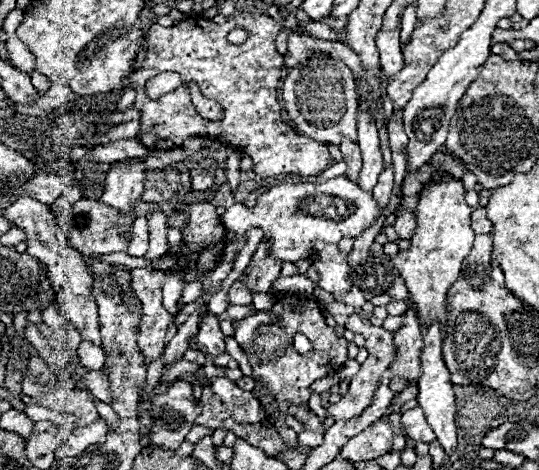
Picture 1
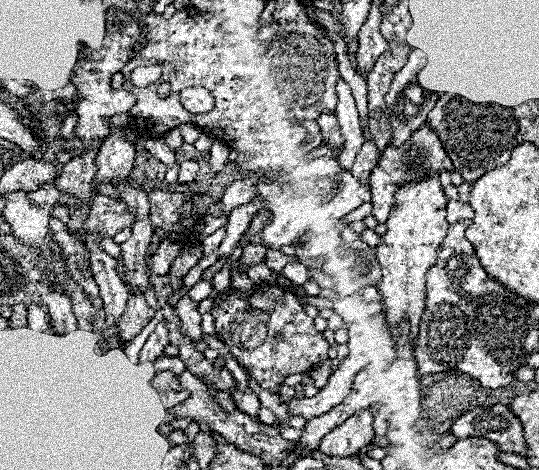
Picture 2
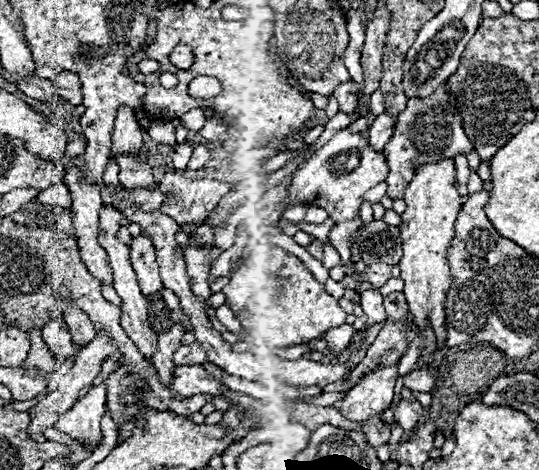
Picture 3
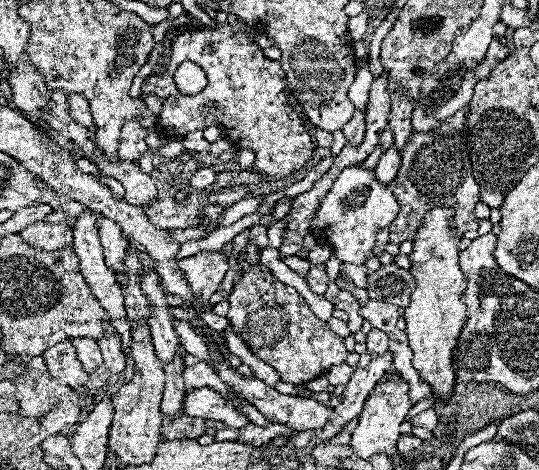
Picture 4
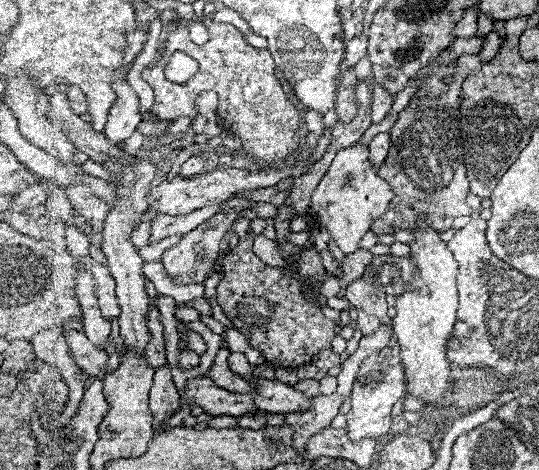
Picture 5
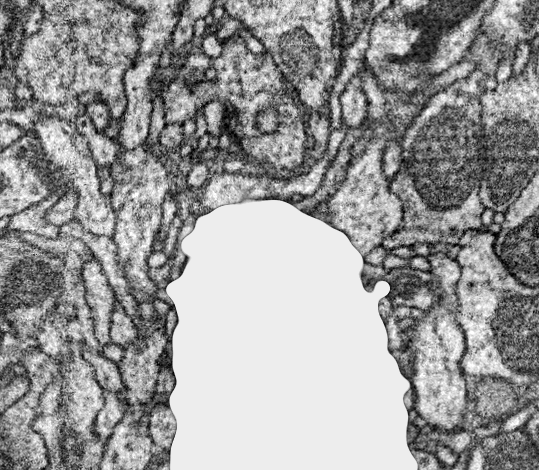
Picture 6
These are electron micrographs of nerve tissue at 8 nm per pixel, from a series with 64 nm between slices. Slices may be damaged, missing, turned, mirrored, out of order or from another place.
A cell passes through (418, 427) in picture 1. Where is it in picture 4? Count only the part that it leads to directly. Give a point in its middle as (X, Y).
(428, 420)

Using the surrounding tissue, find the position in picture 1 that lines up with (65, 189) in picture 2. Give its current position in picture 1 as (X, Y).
(81, 203)

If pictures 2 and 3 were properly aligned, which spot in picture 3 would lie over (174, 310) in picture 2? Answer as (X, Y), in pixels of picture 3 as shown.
(189, 299)

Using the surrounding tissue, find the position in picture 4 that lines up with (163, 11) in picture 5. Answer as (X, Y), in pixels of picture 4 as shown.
(174, 23)

